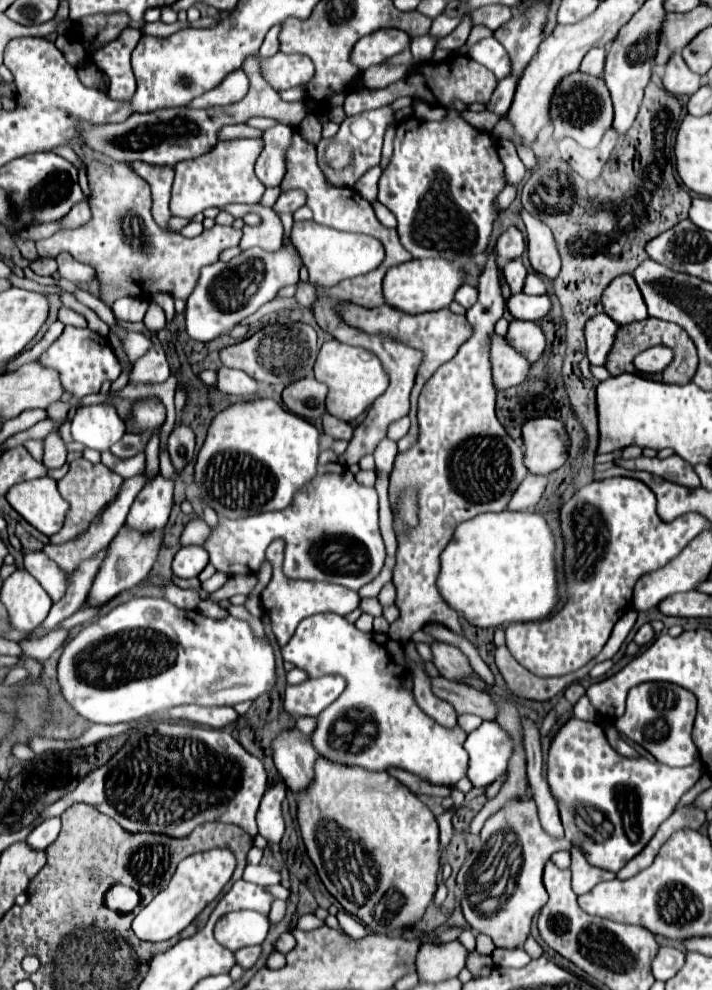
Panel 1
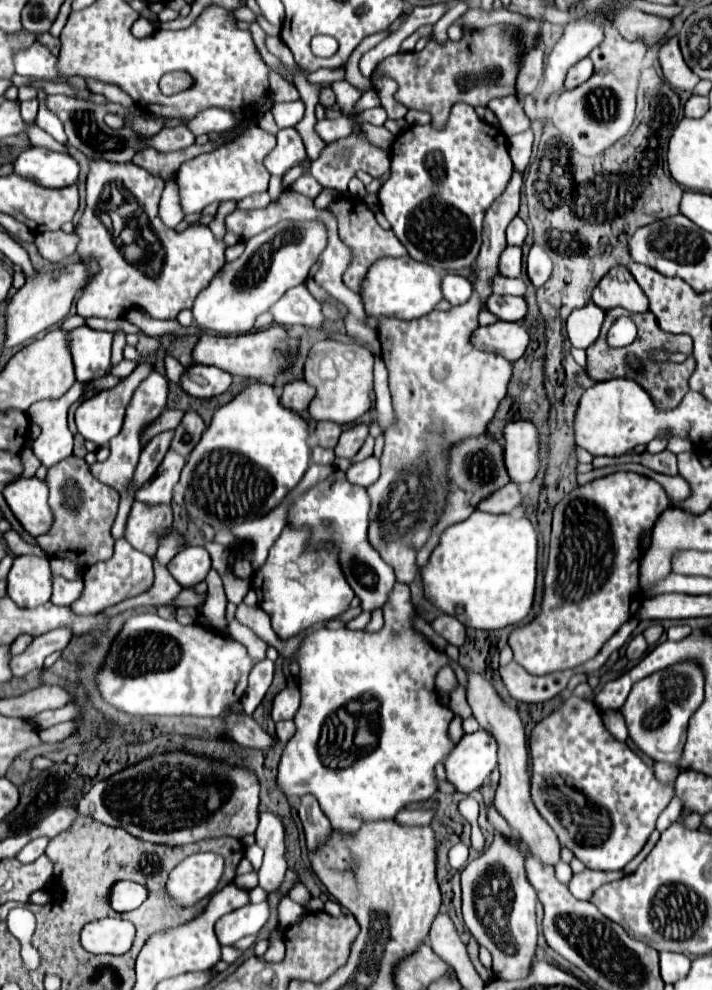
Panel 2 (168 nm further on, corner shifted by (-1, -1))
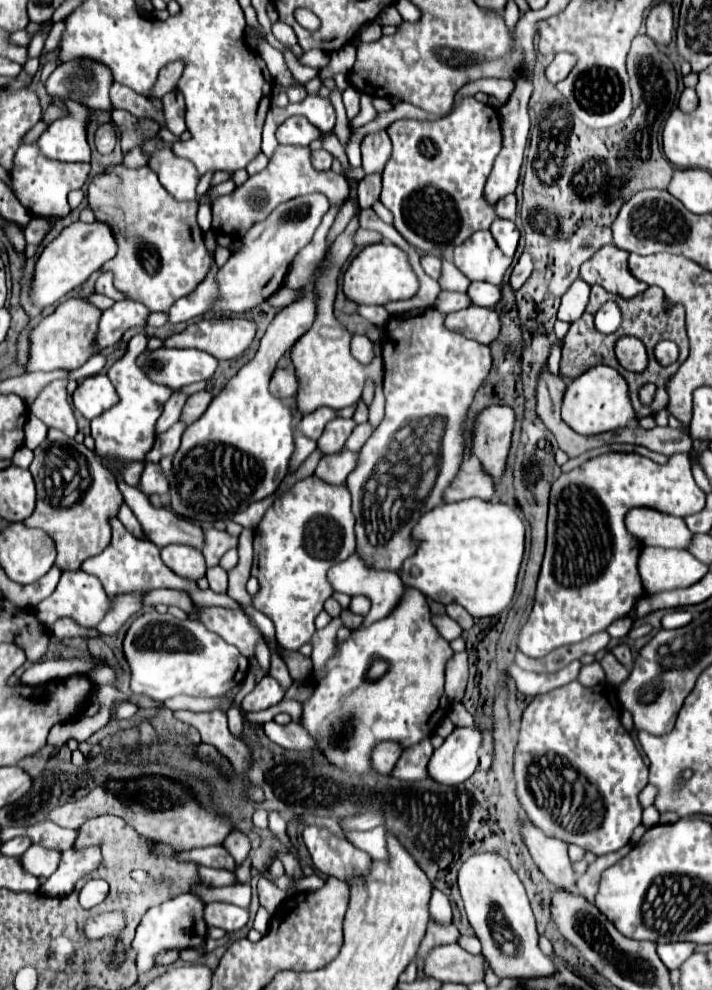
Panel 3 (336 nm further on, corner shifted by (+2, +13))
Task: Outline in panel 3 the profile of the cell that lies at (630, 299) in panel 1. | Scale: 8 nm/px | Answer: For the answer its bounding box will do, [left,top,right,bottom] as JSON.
[581,244,647,298]

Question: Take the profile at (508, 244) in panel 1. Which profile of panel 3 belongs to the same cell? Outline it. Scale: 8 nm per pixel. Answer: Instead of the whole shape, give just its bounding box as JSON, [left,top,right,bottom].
[495,194,517,220]

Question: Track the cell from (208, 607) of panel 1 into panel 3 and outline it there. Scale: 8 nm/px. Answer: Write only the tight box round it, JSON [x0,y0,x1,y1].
[207,566,227,592]

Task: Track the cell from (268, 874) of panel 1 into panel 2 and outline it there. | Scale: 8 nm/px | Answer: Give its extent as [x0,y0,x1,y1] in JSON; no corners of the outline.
[234,872,258,890]

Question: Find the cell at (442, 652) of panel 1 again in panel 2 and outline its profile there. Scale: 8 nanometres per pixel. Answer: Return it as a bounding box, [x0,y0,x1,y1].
[468,670,560,866]

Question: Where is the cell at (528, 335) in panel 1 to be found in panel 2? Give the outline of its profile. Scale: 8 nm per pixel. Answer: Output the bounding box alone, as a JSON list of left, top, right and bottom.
[472,322,528,362]

